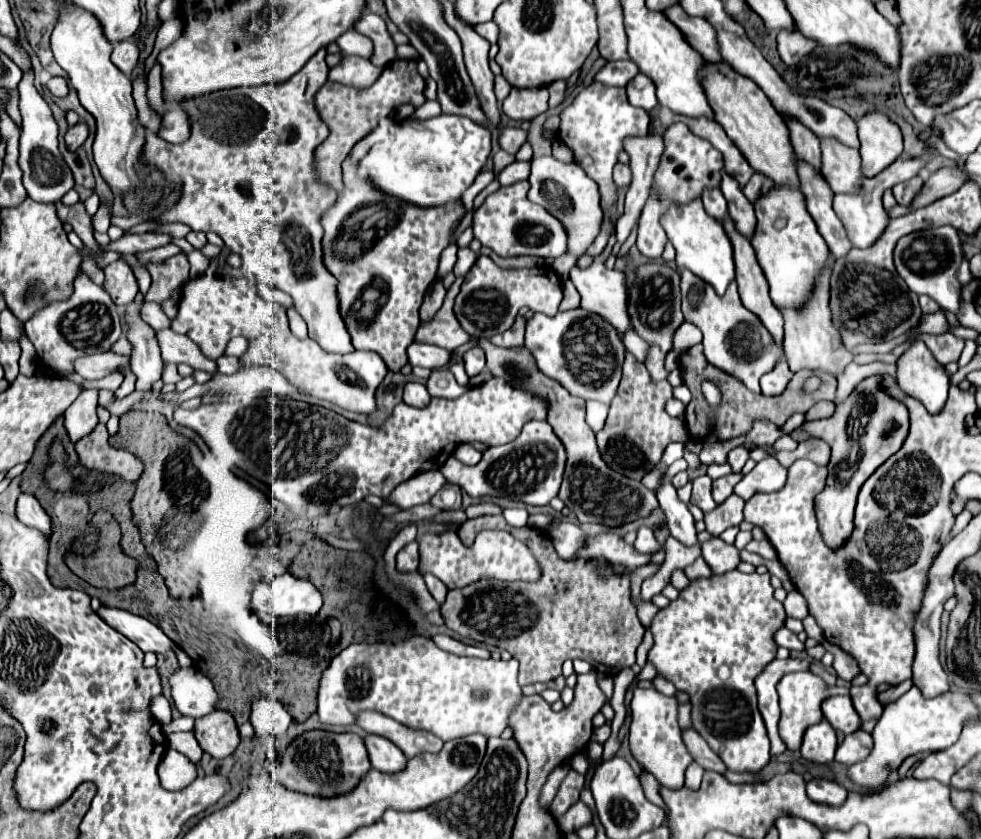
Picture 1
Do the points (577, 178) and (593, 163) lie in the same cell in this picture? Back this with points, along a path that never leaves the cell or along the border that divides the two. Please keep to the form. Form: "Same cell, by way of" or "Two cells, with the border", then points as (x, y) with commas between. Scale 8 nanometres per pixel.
Two cells, with the border (574, 163), (579, 164), (590, 177), (597, 178), (602, 207), (605, 213), (601, 231), (597, 238), (595, 238), (593, 245), (587, 250), (586, 255)

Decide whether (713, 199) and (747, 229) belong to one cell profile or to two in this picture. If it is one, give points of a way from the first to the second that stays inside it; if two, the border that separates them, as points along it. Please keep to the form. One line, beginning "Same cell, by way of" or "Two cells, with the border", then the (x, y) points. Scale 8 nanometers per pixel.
Two cells, with the border (719, 187), (721, 189), (721, 192), (723, 193), (723, 196), (725, 197), (725, 200), (727, 201), (728, 217)

